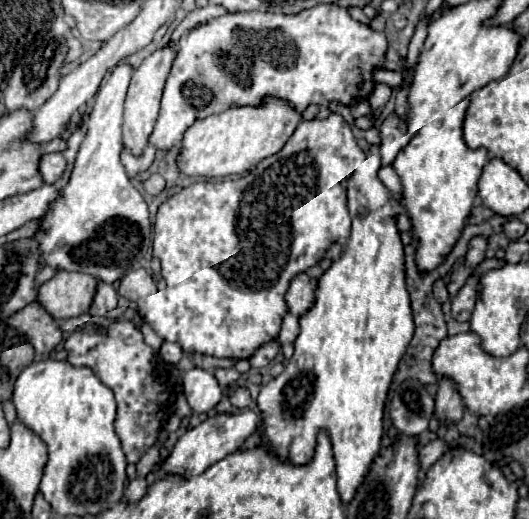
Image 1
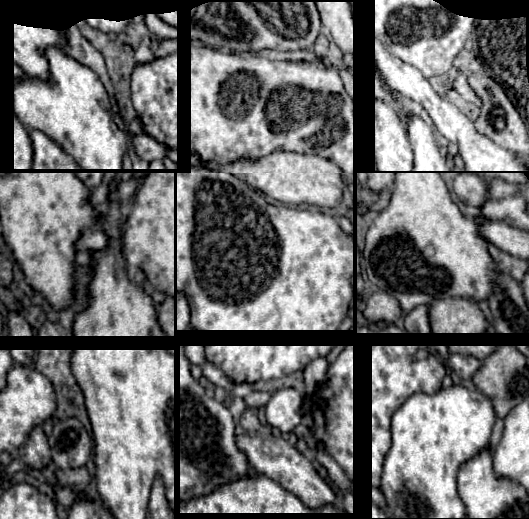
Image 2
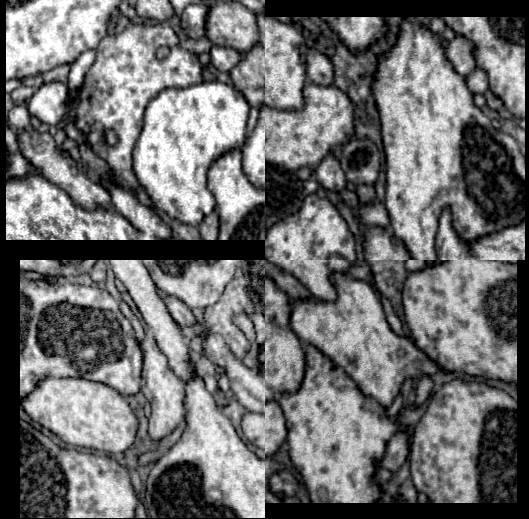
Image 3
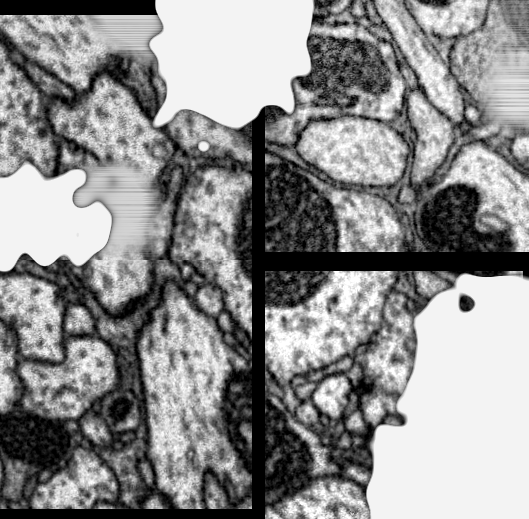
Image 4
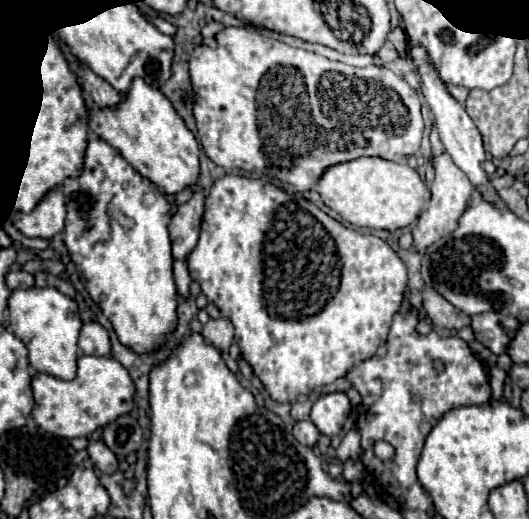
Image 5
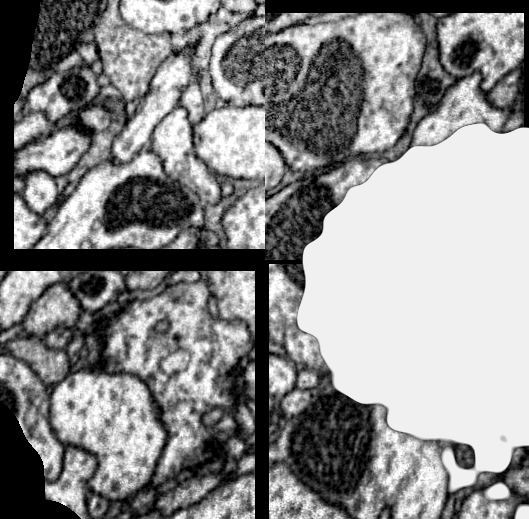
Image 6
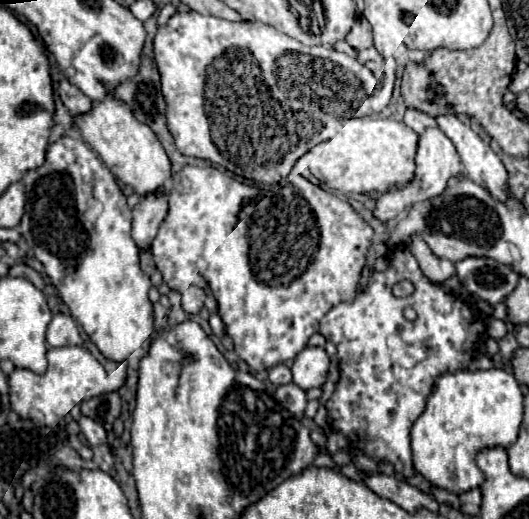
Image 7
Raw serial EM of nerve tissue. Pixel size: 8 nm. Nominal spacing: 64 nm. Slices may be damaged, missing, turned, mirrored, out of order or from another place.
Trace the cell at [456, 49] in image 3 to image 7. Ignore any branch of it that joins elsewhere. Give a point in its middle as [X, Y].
[193, 299]

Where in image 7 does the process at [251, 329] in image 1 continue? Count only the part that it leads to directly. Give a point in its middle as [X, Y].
[277, 253]

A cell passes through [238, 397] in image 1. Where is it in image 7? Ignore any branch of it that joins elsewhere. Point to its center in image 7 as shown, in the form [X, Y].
[293, 398]

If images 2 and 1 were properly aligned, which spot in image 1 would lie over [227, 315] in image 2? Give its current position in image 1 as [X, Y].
[256, 303]

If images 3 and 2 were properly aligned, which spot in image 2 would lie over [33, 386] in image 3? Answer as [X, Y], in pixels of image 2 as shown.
[259, 164]

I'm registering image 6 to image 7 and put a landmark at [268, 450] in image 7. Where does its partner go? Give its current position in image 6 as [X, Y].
[316, 457]

